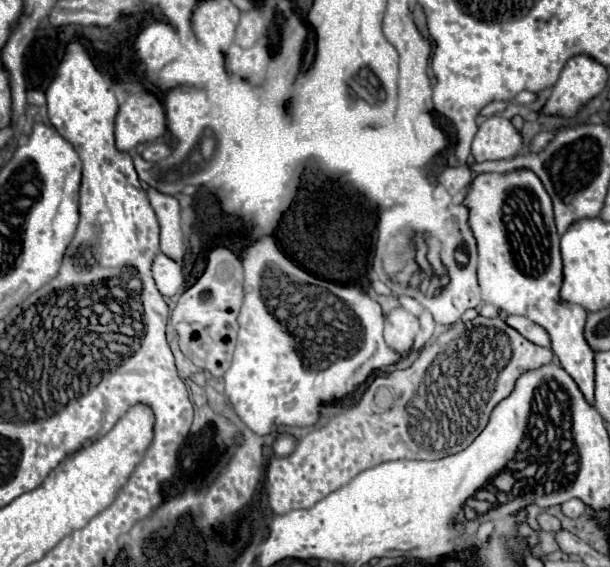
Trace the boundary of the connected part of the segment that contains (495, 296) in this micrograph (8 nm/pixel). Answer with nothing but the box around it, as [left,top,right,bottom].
[464,169,594,403]

